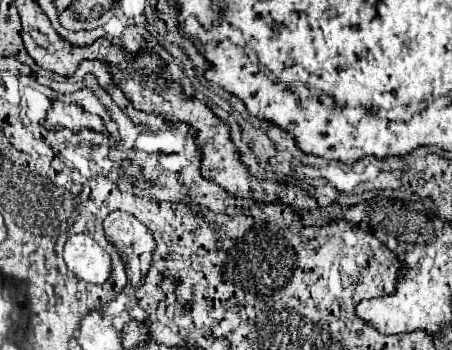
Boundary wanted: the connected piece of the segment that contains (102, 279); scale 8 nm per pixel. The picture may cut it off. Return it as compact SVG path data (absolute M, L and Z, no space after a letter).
M90 235L68 237L64 261L72 273L92 285L104 285L112 275L110 255Z

